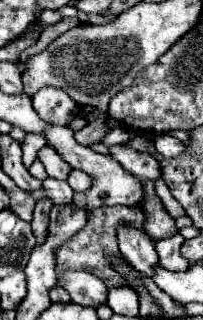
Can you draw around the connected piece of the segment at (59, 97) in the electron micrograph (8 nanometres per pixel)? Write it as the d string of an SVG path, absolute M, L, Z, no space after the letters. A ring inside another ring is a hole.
M41 88L33 94L33 108L39 112L41 118L47 118L51 124L69 124L77 116L77 104L67 98L63 90L55 88Z

